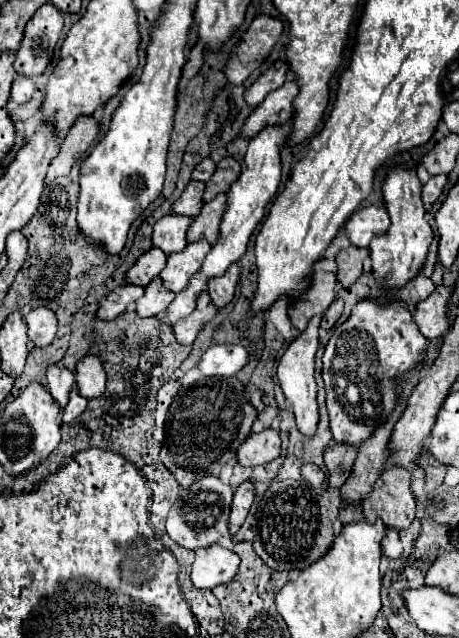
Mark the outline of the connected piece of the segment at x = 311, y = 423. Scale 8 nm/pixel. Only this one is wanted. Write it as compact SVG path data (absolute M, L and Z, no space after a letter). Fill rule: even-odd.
M316 315L310 319L308 327L288 345L286 353L282 355L278 363L278 381L286 395L286 399L292 405L296 425L304 435L314 435L318 427L318 403L316 403L316 381L314 381L314 357L318 349L318 325L322 315Z

